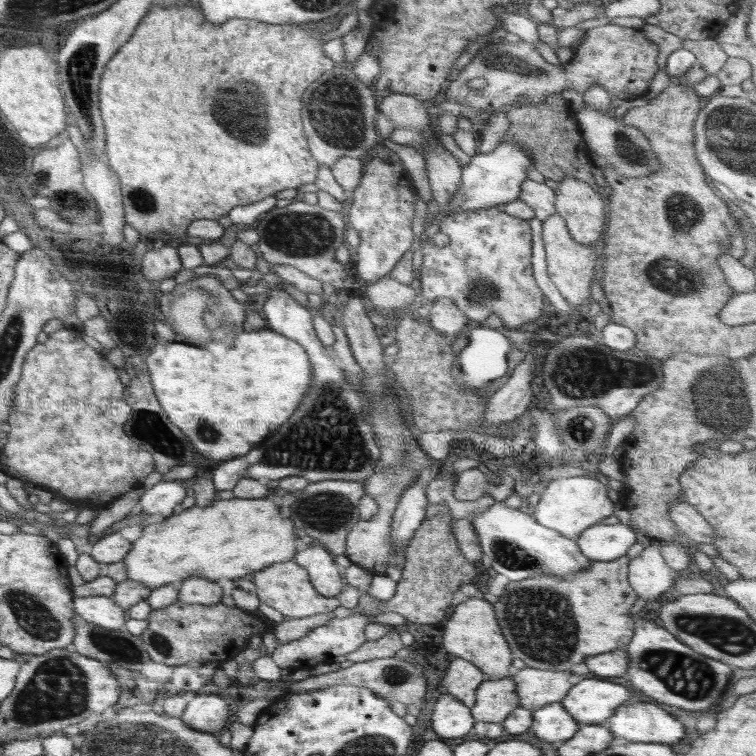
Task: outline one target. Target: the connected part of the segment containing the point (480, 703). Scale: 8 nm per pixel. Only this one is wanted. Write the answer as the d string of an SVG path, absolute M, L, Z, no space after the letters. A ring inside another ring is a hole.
M508 676L501 680L485 680L480 684L471 713L475 721L502 723L518 707L516 683L512 676Z

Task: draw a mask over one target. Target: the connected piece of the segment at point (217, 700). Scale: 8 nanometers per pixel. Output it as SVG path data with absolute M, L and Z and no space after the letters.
M196 693L184 709L181 720L190 728L213 733L226 726L233 711L231 704L220 695Z

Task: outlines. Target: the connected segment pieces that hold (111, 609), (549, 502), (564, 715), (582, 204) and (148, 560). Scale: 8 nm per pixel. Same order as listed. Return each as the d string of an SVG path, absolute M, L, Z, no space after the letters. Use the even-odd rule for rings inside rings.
M105 596L85 597L73 598L74 609L78 616L105 629L116 630L124 628L128 617L120 606L114 604L112 598L106 598Z
M588 476L556 478L549 481L546 489L540 493L540 499L531 516L534 516L538 524L576 541L583 530L600 523L601 520L613 514L615 504L610 501L608 492L603 479Z
M552 703L533 711L533 723L529 730L532 736L554 744L570 740L580 727L561 703Z
M570 177L559 181L555 194L555 213L565 220L571 237L591 246L607 224L601 195L582 179Z
M261 499L217 500L204 508L193 506L180 514L172 514L163 522L143 528L138 540L133 542L132 549L124 556L124 568L128 579L149 586L151 589L175 583L179 585L190 576L200 576L214 582L221 578L234 579L262 571L275 564L292 561L296 555L296 531L290 518L280 516L280 508L274 500Z

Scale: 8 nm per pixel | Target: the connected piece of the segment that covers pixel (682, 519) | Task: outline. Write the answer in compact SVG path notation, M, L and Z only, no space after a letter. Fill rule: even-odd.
M684 500L674 503L669 508L669 516L676 523L679 532L688 537L691 542L714 544L716 534L707 520Z

